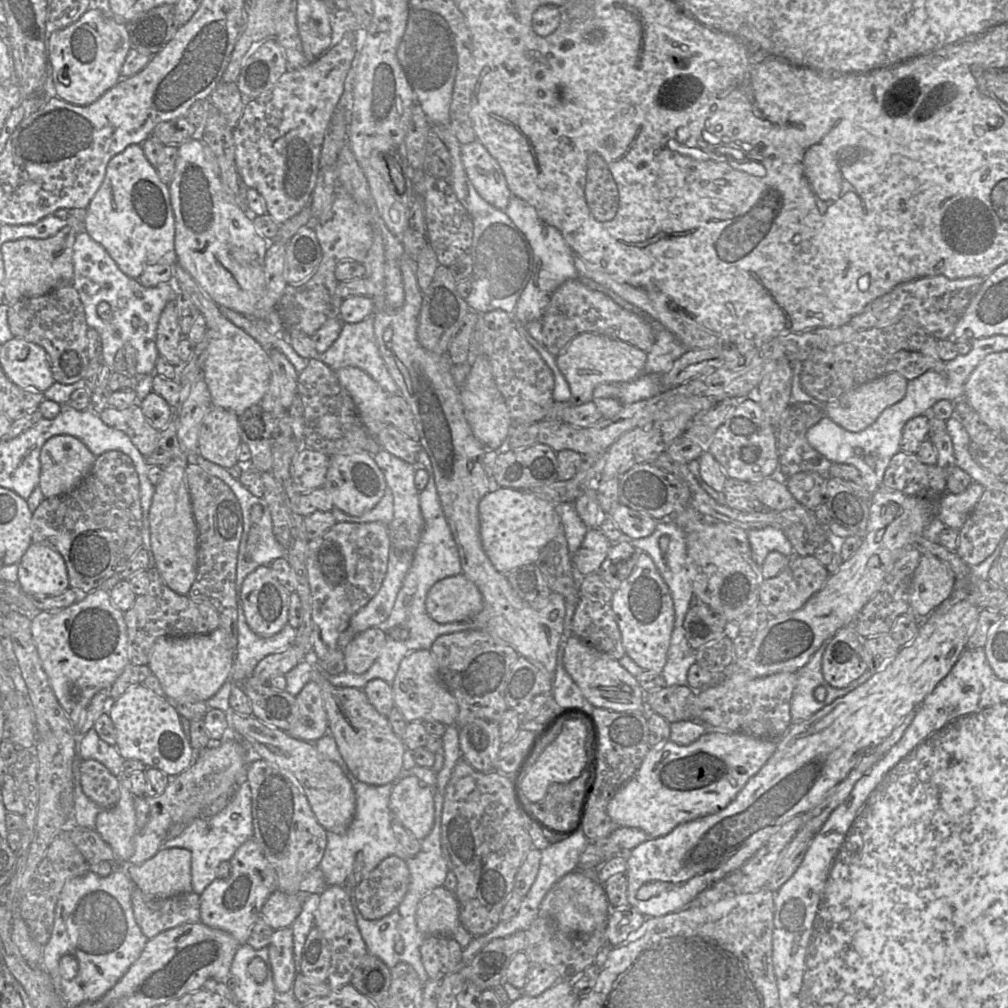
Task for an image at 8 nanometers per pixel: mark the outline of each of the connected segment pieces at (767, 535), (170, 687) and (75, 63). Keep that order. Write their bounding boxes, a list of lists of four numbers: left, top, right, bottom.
[[747,526,794,566],[148,628,234,703],[47,8,130,106]]

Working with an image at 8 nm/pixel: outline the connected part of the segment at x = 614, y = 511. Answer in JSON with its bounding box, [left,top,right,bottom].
[606,503,657,539]

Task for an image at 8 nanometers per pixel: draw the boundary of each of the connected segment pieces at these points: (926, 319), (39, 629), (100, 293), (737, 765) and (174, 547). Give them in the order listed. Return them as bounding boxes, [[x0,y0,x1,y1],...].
[[848,276,984,340],[31,589,130,731],[71,232,178,376],[607,729,777,838],[149,461,198,596]]

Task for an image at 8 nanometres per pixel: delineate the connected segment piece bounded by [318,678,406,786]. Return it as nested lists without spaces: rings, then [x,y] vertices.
[[[326,678],[318,683],[328,720],[328,734],[336,741],[339,753],[352,775],[369,785],[385,785],[392,782],[403,769],[403,755],[406,747],[400,737],[392,730],[387,717],[381,715],[369,702],[363,690],[337,687]]]

